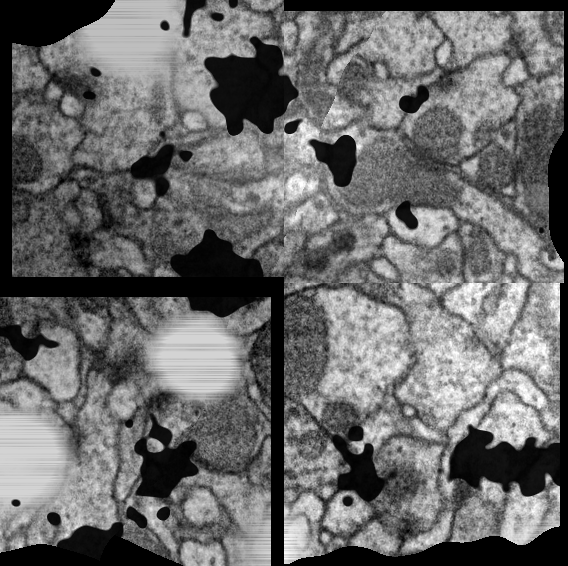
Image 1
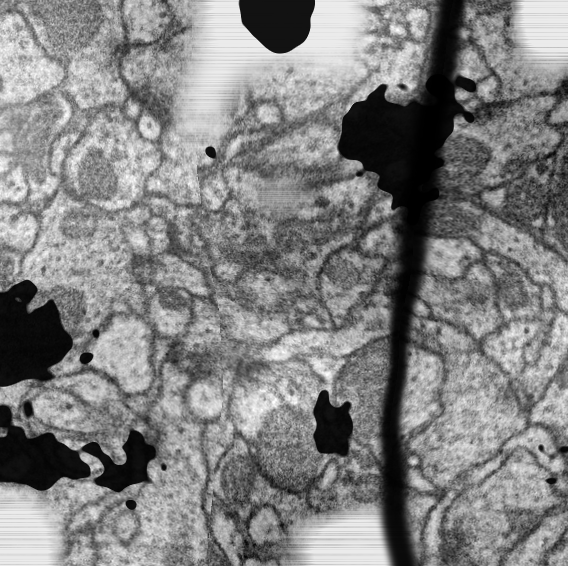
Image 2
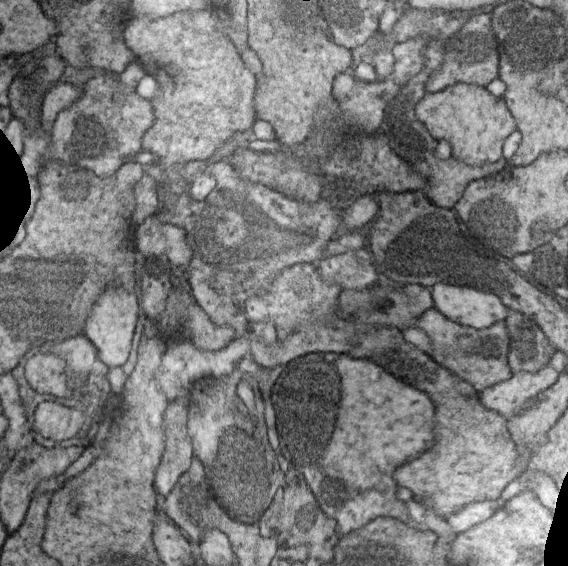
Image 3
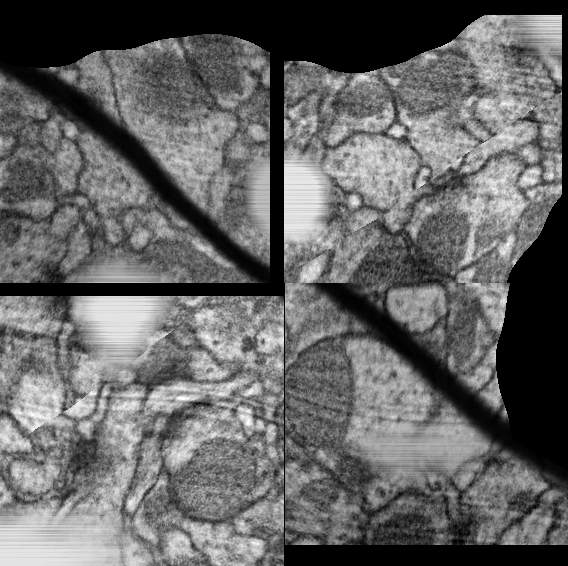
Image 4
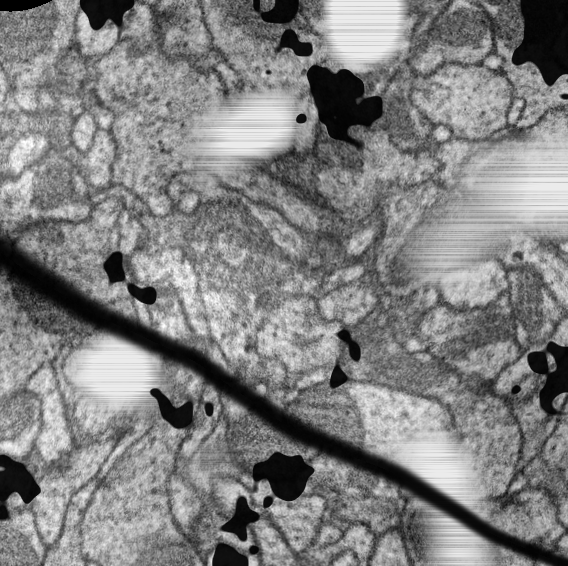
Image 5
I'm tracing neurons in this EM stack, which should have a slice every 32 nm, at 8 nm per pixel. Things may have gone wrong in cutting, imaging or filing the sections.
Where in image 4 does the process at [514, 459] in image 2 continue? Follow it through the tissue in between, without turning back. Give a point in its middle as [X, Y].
[508, 488]

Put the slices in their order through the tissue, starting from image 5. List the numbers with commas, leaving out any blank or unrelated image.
5, 4, 3, 1, 2

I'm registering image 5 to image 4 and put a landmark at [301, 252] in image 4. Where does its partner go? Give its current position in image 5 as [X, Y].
[389, 188]

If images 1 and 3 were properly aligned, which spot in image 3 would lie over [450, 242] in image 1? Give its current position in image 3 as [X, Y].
[498, 329]

